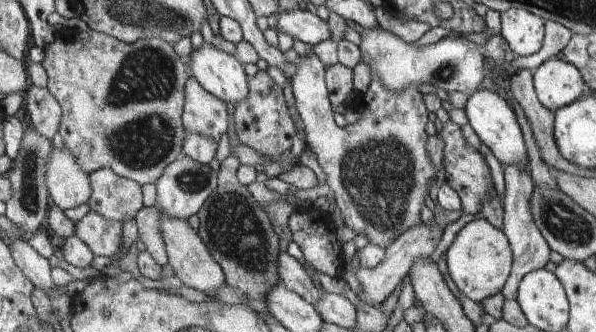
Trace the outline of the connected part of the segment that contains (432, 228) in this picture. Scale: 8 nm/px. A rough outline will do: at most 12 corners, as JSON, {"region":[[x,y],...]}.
{"region":[[419,223],[386,249],[375,268],[360,267],[356,297],[383,303],[417,259],[437,249],[441,229]]}

